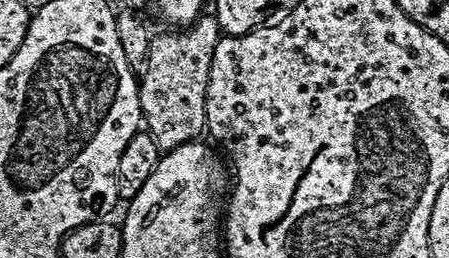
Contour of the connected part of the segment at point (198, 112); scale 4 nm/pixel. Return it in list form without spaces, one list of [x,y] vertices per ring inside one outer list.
[[[202,16],[193,25],[169,33],[173,34],[154,33],[150,37],[149,51],[139,74],[143,126],[162,152],[198,141],[206,133],[207,80],[215,56],[215,44],[222,37],[213,16]]]

